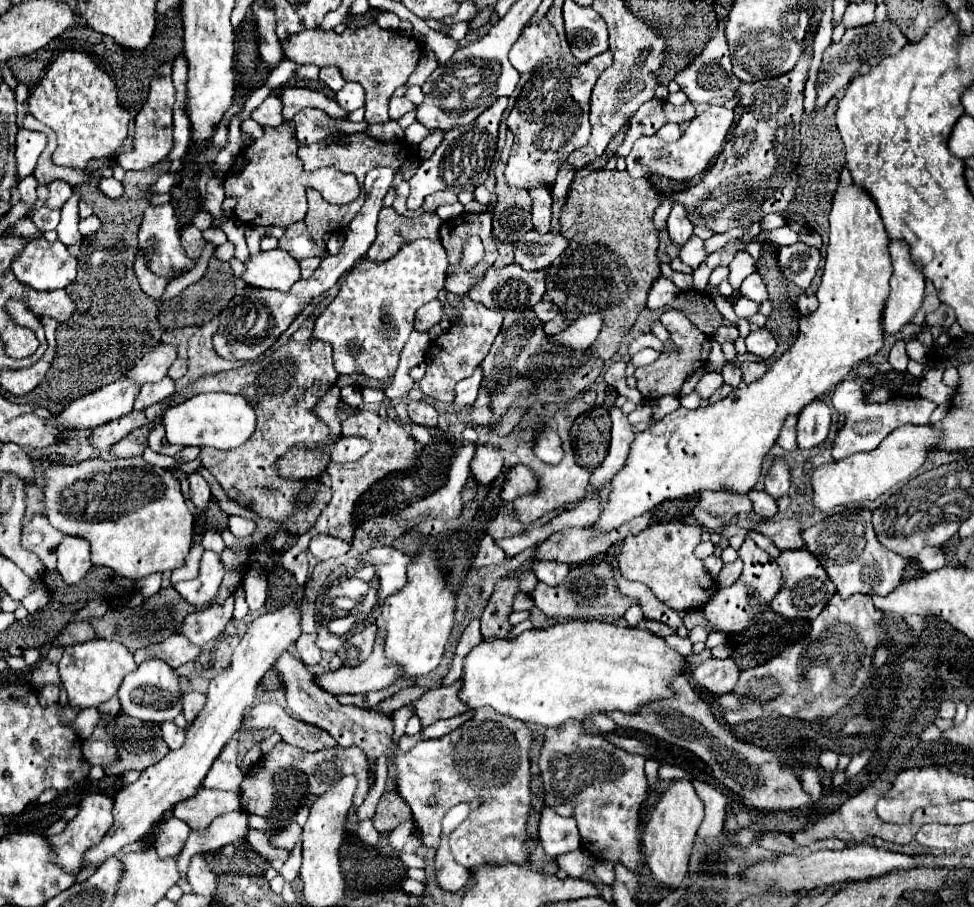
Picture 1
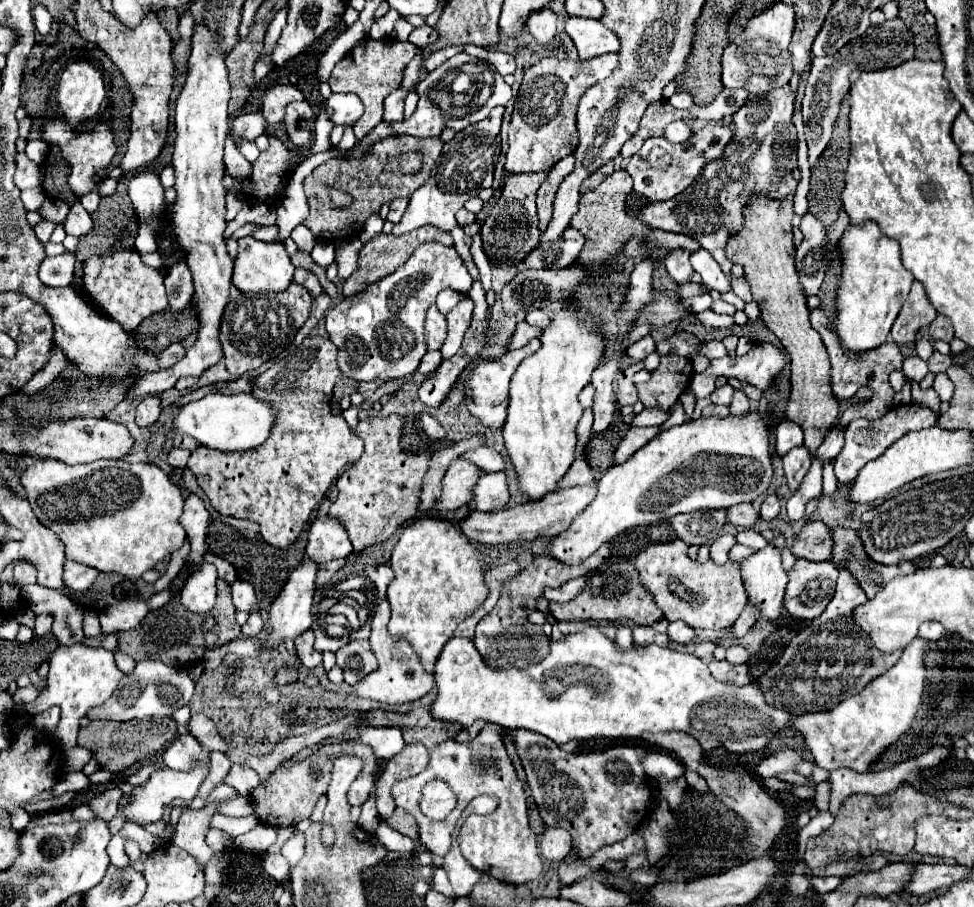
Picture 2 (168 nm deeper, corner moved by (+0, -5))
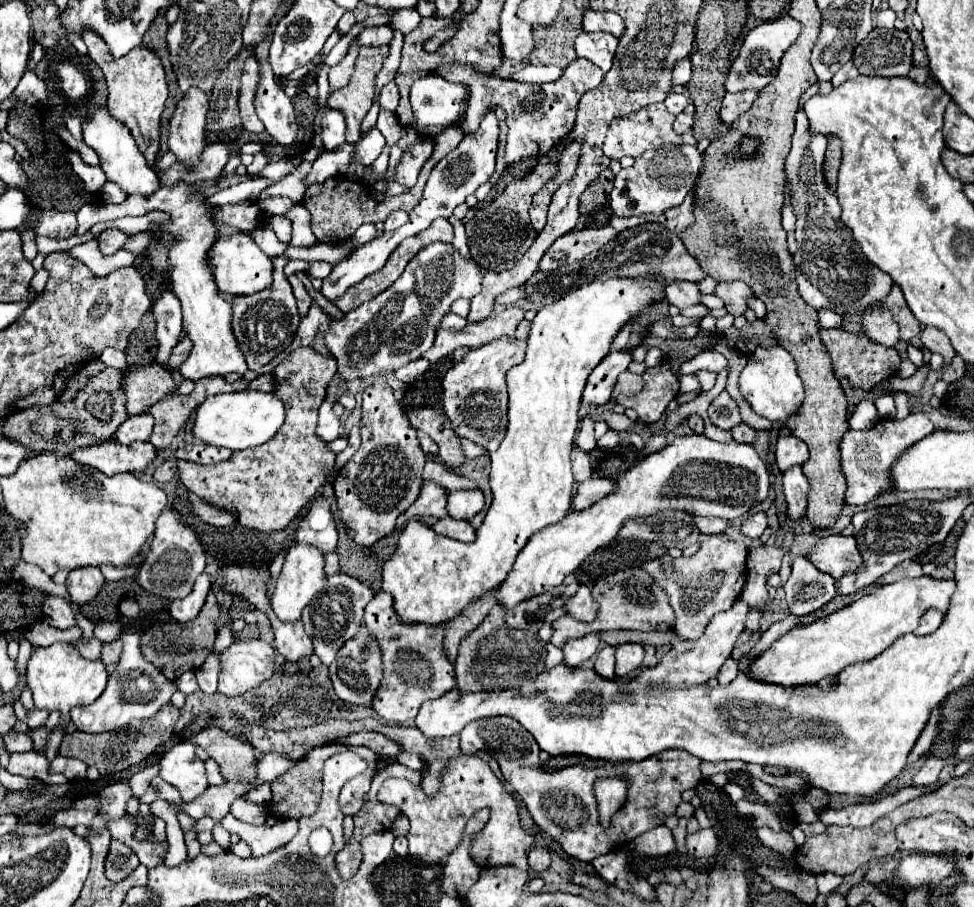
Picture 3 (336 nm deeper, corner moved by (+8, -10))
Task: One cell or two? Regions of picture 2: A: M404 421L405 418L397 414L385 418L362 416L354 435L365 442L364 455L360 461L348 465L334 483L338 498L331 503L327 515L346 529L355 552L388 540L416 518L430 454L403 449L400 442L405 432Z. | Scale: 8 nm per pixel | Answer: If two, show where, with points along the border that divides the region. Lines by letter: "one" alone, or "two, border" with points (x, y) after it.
A: one

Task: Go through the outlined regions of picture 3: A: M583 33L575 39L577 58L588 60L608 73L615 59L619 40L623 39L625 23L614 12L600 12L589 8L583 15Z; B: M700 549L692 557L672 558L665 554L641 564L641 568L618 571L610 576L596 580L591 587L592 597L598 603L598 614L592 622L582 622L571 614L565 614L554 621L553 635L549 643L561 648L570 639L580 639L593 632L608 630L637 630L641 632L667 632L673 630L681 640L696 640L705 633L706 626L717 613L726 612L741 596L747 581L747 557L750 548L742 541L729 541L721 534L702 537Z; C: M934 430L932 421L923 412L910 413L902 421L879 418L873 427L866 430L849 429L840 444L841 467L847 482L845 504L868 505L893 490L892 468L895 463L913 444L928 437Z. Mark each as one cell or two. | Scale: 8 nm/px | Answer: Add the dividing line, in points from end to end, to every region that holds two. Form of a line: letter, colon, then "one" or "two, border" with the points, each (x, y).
A: two, border (583, 31), (602, 31), (612, 34), (618, 40)
B: two, border (641, 568), (665, 591), (675, 615), (673, 630)
C: one

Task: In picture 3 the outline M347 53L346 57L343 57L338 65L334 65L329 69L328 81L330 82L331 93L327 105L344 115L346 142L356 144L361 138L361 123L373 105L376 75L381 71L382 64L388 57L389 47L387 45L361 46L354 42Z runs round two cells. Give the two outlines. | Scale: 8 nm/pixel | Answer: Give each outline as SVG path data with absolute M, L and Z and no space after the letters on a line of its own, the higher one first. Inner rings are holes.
M355 42L352 43L346 57L343 57L338 65L334 65L334 67L329 69L328 81L330 82L330 92L342 89L349 83L351 75L355 69L360 46L361 45Z
M360 46L359 54L355 64L355 69L351 75L351 79L347 85L338 89L337 91L331 92L328 99L328 106L333 110L338 110L339 113L344 115L345 120L345 139L347 143L356 144L361 138L360 130L361 123L366 117L366 113L372 107L372 101L375 97L375 80L376 75L382 69L382 64L385 59L388 57L389 47L384 46Z

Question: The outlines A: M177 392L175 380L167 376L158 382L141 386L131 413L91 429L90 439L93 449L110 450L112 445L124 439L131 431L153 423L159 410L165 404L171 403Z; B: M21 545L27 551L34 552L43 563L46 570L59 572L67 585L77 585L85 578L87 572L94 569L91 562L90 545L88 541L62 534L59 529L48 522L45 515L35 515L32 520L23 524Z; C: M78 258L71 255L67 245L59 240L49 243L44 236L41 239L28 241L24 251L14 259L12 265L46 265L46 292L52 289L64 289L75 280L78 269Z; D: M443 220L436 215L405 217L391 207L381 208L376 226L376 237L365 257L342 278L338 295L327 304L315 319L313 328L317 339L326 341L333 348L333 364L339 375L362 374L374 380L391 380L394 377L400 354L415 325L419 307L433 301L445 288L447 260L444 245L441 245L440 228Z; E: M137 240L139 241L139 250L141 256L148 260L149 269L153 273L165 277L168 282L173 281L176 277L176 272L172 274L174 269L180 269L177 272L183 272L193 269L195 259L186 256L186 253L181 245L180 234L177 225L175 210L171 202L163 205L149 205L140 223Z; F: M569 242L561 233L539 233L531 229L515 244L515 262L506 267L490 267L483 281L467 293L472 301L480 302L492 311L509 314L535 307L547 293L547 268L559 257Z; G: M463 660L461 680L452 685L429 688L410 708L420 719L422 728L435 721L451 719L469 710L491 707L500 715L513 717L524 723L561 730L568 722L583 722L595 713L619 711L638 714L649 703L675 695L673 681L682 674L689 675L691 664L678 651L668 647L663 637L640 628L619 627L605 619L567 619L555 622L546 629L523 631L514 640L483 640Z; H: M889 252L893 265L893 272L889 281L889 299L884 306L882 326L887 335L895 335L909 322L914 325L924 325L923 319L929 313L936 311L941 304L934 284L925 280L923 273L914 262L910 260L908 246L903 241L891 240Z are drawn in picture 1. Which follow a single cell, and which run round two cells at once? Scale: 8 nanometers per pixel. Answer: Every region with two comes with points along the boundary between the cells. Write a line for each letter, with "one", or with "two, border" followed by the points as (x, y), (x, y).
A: two, border (173, 398), (167, 398), (139, 410), (133, 410)
B: two, border (64, 535), (55, 550), (57, 571)
C: one
D: two, border (438, 240), (422, 237), (408, 241), (396, 254), (382, 262), (362, 258)
E: one
F: two, border (515, 262), (527, 270), (546, 270)
G: two, border (461, 680), (457, 696), (469, 709)
H: two, border (925, 280), (921, 305), (911, 317), (911, 321)

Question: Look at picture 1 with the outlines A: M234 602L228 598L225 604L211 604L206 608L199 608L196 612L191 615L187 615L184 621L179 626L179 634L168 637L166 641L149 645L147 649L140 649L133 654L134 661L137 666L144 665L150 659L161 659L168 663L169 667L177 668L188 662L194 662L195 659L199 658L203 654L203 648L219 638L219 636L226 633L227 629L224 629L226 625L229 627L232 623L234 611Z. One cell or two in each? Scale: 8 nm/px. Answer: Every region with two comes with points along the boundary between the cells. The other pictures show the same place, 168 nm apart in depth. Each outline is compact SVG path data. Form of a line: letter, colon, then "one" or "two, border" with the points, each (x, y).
A: two, border (179, 634), (183, 634), (194, 644), (203, 647)

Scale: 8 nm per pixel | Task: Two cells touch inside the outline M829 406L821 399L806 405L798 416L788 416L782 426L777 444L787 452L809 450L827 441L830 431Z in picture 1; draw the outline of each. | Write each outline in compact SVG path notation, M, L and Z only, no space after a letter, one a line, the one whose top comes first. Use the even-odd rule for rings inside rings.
M816 399L800 411L797 421L797 449L809 450L821 446L827 441L830 431L829 406L821 399Z
M791 415L786 418L784 426L782 426L781 433L777 439L777 444L791 452L797 449L797 421L798 417Z

